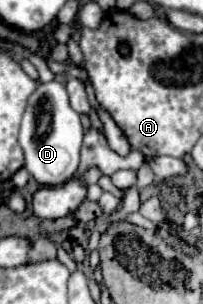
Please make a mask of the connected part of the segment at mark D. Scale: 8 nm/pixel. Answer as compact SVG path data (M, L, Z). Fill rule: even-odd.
M49 81L39 85L27 101L27 109L21 121L19 145L25 153L25 169L39 185L61 185L71 179L79 167L79 151L83 143L83 127L79 113L69 105L65 85L59 81Z

